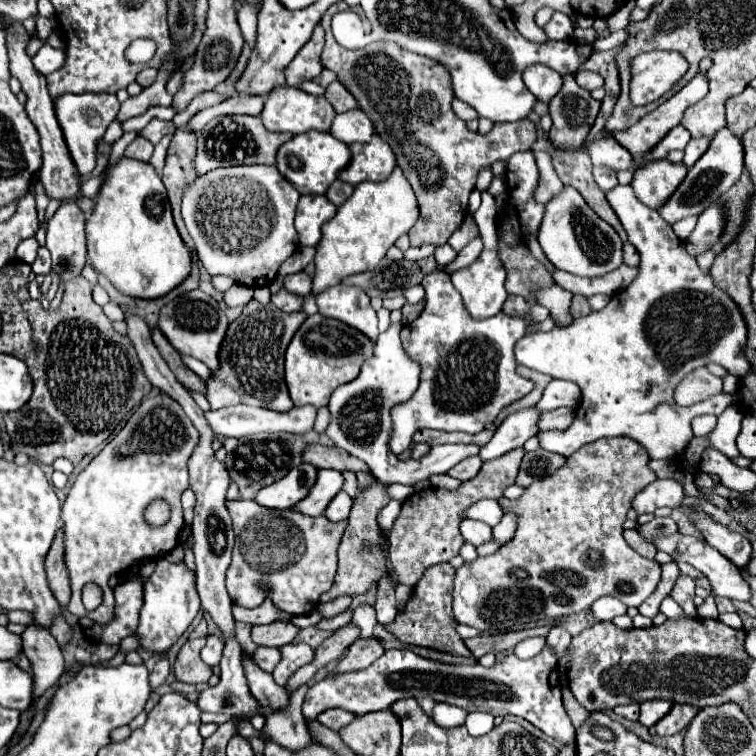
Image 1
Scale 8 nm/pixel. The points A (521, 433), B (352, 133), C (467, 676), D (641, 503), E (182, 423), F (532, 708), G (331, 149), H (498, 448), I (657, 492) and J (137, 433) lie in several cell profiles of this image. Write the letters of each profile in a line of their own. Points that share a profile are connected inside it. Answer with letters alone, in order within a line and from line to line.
A H
B
C F
D I
E J
G

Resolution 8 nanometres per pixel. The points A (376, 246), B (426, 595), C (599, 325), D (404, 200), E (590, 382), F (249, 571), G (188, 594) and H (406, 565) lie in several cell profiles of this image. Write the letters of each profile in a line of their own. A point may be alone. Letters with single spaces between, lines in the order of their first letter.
A D
B
C E
F
G
H

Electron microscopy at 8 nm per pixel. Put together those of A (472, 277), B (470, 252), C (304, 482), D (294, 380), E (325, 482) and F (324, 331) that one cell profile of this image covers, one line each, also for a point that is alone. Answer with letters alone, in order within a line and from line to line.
A
B
C
D F
E

